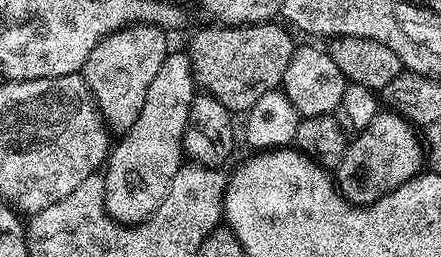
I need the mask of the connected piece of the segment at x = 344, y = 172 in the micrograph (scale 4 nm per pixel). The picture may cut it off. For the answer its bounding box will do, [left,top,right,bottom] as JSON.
[336,111,424,205]

